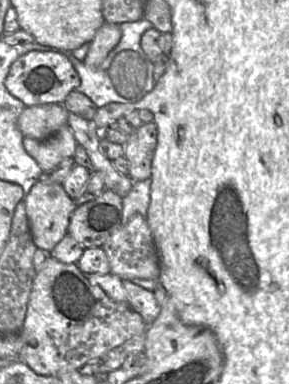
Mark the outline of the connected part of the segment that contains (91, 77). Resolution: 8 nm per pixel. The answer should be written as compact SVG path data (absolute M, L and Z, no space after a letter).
M142 18L119 25L122 32L119 43L98 66L88 67L71 52L65 52L80 77L80 84L76 90L90 98L98 108L110 103L137 102L156 84L153 75L154 63L144 53L140 44L142 34L153 26L152 23Z

